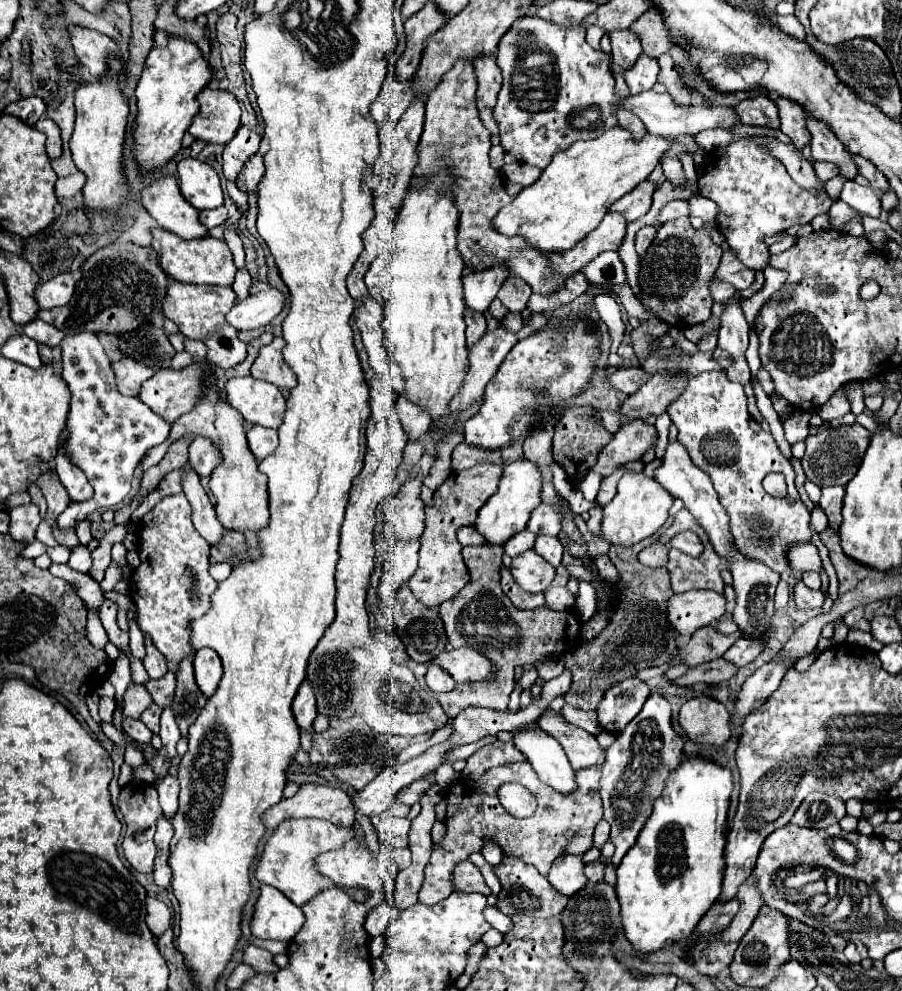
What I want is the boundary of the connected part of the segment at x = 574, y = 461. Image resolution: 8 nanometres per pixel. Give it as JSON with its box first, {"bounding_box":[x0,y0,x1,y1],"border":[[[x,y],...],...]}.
{"bounding_box":[552,407,612,483],"border":[[[592,407],[566,409],[566,415],[562,415],[562,419],[556,425],[552,453],[554,453],[554,461],[564,469],[570,483],[578,483],[594,467],[598,453],[610,441],[610,437],[612,435],[602,425],[598,425],[594,421],[594,409]]]}

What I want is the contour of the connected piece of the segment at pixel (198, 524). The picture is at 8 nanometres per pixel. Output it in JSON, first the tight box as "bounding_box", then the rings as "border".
{"bounding_box":[182,465,224,545],"border":[[[184,465],[184,469],[186,469],[186,477],[184,477],[182,485],[184,485],[184,493],[186,493],[188,501],[192,503],[194,527],[208,541],[208,545],[218,545],[222,541],[224,527],[216,519],[214,507],[210,505],[208,495],[200,485],[200,477],[194,473],[194,469],[190,465]]]}

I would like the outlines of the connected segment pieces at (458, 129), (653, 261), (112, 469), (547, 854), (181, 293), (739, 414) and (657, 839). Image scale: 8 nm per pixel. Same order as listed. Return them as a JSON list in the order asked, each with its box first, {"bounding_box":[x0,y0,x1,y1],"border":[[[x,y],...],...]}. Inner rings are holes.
[{"bounding_box":[414,61,566,297],"border":[[[458,61],[438,89],[426,99],[426,121],[424,133],[420,139],[420,161],[414,167],[414,175],[434,173],[442,167],[450,167],[452,175],[456,177],[456,207],[460,211],[460,225],[458,225],[458,251],[462,257],[488,257],[484,263],[470,263],[472,271],[482,271],[494,265],[504,263],[512,275],[524,279],[536,295],[552,297],[560,289],[564,289],[566,279],[562,275],[554,275],[550,259],[538,251],[532,251],[526,243],[514,237],[504,237],[494,233],[492,219],[496,213],[512,201],[504,191],[504,179],[500,171],[490,167],[490,131],[482,125],[476,107],[476,75],[470,61]]]},{"bounding_box":[640,219,722,329],"border":[[[688,219],[668,221],[660,227],[660,233],[642,259],[640,287],[644,303],[672,327],[686,329],[710,317],[714,303],[710,297],[710,281],[722,257],[722,247],[710,241],[710,227],[706,223],[702,231],[696,231]]]},{"bounding_box":[58,331,170,530],"border":[[[82,331],[78,335],[68,335],[62,339],[60,349],[64,363],[62,377],[72,393],[68,413],[70,435],[62,447],[66,449],[66,457],[70,457],[72,465],[78,465],[94,487],[92,499],[82,503],[71,502],[58,517],[58,527],[69,530],[85,520],[94,509],[114,507],[130,493],[130,481],[136,465],[150,447],[168,439],[170,423],[162,421],[162,417],[142,405],[138,397],[118,393],[112,363],[96,333]]]},{"bounding_box":[418,761,602,905],"border":[[[520,761],[520,763],[512,763],[512,765],[500,765],[490,769],[488,773],[484,773],[478,779],[468,779],[468,777],[460,777],[458,781],[454,781],[454,785],[450,789],[446,789],[446,801],[448,801],[448,815],[446,815],[446,837],[442,839],[442,843],[434,845],[432,849],[432,857],[430,863],[426,867],[426,879],[422,883],[422,889],[418,893],[420,903],[424,905],[436,905],[438,901],[446,899],[452,893],[452,869],[456,863],[468,859],[470,853],[480,851],[484,845],[484,839],[494,839],[500,843],[504,855],[516,855],[526,863],[532,863],[540,873],[548,875],[548,869],[552,865],[552,861],[558,855],[564,853],[584,853],[592,847],[592,835],[594,835],[594,827],[598,825],[598,821],[602,819],[602,799],[598,797],[598,781],[602,777],[602,765],[592,765],[590,769],[580,769],[576,771],[576,785],[578,789],[574,793],[558,793],[554,789],[550,789],[546,783],[542,783],[538,779],[538,775],[534,773],[534,769],[530,767],[528,761]],[[502,783],[520,783],[524,785],[538,801],[538,809],[532,817],[526,819],[516,819],[512,817],[498,801],[498,787]]]},{"bounding_box":[164,281,247,369],"border":[[[174,281],[170,283],[166,297],[164,297],[164,315],[172,319],[180,333],[184,333],[189,339],[202,340],[207,348],[206,360],[212,365],[218,365],[222,369],[236,367],[247,357],[246,343],[238,339],[236,329],[232,329],[226,321],[226,314],[234,307],[234,291],[232,287],[214,287],[214,285],[190,285]],[[174,309],[174,317],[170,317],[170,311]]]},{"bounding_box":[648,337,812,573],"border":[[[660,337],[650,339],[648,349],[650,355],[656,355],[668,365],[668,369],[664,369],[666,373],[682,373],[686,377],[686,387],[670,403],[666,413],[678,427],[678,441],[688,449],[694,465],[710,475],[718,499],[730,517],[728,525],[732,545],[738,549],[738,553],[742,553],[742,557],[762,561],[776,573],[788,571],[786,545],[812,541],[810,511],[794,487],[794,471],[790,461],[782,455],[774,437],[766,433],[748,413],[742,385],[730,383],[724,371],[704,371],[696,375],[690,371],[680,371],[678,363],[682,361],[682,349],[672,347],[668,349],[668,355],[660,355],[660,351],[664,351]],[[770,471],[780,471],[786,475],[786,497],[772,497],[762,489],[762,479]]]},{"bounding_box":[616,753,734,953],"border":[[[682,753],[678,769],[674,769],[674,773],[670,773],[670,777],[666,779],[666,789],[662,791],[662,797],[654,801],[654,813],[650,815],[650,821],[646,821],[642,833],[638,835],[638,841],[618,865],[616,893],[622,905],[622,925],[626,939],[638,951],[652,953],[688,937],[696,929],[700,917],[712,907],[714,899],[720,895],[724,873],[722,857],[728,833],[726,819],[732,789],[734,781],[728,767],[686,753]]]}]

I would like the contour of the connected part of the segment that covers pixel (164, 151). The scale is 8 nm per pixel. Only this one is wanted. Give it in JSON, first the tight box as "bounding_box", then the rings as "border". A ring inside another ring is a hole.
{"bounding_box":[134,37,212,169],"border":[[[168,37],[166,47],[152,47],[136,87],[138,125],[134,129],[134,149],[138,163],[144,169],[160,167],[180,151],[182,137],[198,113],[196,95],[210,83],[212,77],[210,63],[202,57],[202,51],[192,41]]]}

